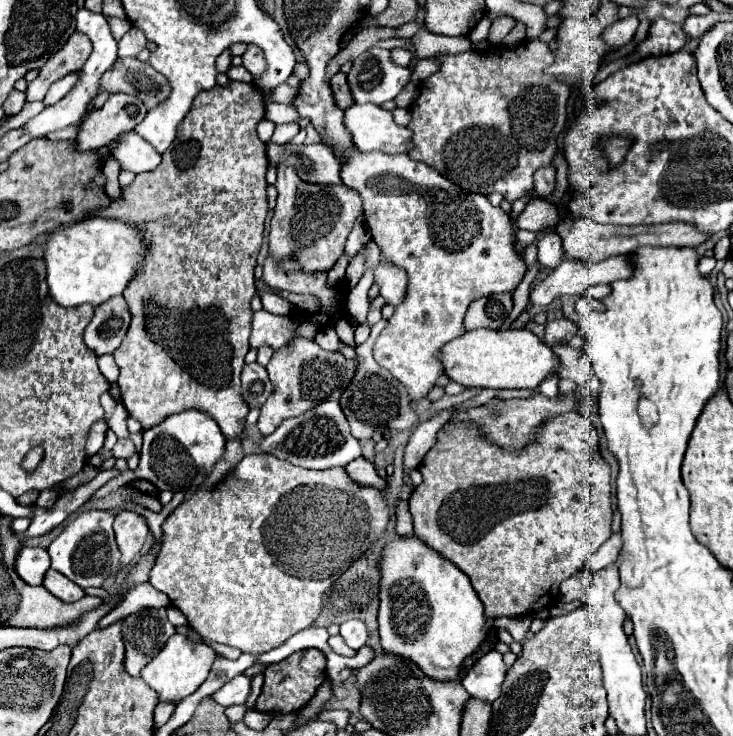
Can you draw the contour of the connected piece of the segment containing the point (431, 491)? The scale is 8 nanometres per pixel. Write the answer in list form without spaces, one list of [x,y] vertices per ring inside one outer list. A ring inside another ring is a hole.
[[[566,412],[558,416],[550,416],[544,424],[538,426],[534,432],[534,440],[520,450],[506,450],[496,446],[478,424],[466,424],[466,422],[448,422],[444,424],[438,434],[436,434],[436,444],[430,448],[430,452],[424,456],[420,464],[420,474],[422,474],[422,484],[412,492],[408,504],[410,504],[410,514],[414,518],[414,532],[436,552],[440,552],[444,558],[454,562],[472,582],[478,598],[484,604],[484,614],[486,618],[500,618],[500,616],[522,616],[532,610],[544,610],[554,606],[560,600],[560,584],[570,578],[574,572],[582,570],[588,556],[596,552],[608,538],[610,538],[610,524],[612,524],[612,510],[610,510],[610,466],[602,460],[598,452],[598,434],[596,428],[580,414],[580,412]]]

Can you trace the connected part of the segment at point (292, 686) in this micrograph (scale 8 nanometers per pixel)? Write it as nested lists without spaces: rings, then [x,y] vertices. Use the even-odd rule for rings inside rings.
[[[316,648],[300,650],[300,652],[294,652],[292,656],[284,658],[282,662],[270,664],[264,672],[264,686],[262,686],[262,694],[256,700],[256,710],[284,714],[284,712],[292,712],[296,708],[302,708],[302,704],[308,704],[310,698],[316,694],[316,690],[320,688],[320,684],[326,678],[326,674],[324,674],[326,658],[324,660],[310,660],[310,654],[314,654],[314,652],[318,654]]]

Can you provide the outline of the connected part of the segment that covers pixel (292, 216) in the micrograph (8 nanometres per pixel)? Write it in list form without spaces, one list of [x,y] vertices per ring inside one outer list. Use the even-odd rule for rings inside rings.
[[[278,166],[278,202],[270,220],[268,252],[274,262],[296,260],[306,274],[328,272],[344,252],[344,242],[352,230],[356,216],[362,212],[362,200],[358,206],[358,192],[338,186],[314,186],[298,178],[288,166]]]

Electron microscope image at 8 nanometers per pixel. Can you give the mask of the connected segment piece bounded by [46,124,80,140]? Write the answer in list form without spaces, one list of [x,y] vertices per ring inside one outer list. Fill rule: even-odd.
[[[76,124],[76,126],[68,126],[68,128],[64,128],[64,130],[60,130],[60,132],[50,132],[46,135],[48,140],[69,140],[75,139],[76,134],[78,134],[78,128],[80,128],[80,124]]]

